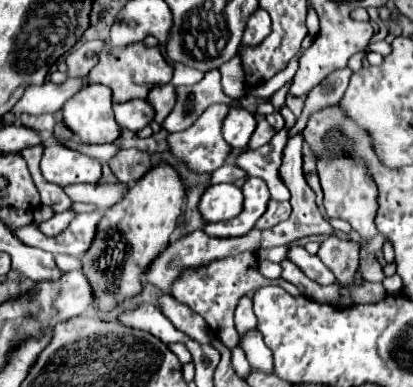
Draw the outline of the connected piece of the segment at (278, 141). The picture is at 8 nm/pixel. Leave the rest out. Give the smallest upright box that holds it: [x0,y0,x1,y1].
[236,129,290,201]

